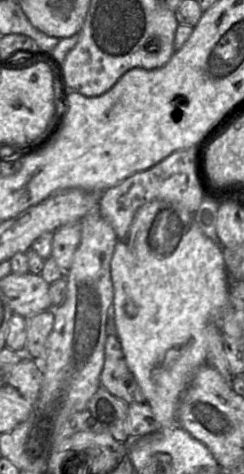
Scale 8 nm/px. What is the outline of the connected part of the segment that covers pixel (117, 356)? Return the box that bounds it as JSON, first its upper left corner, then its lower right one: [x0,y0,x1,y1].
[100,336,145,404]

